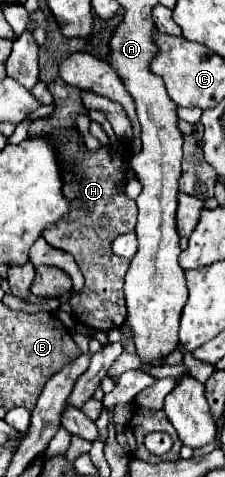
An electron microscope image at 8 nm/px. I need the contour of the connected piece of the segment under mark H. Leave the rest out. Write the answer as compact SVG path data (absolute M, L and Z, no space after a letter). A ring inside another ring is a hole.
M66 85L66 95L60 97L60 93L56 95L54 91L54 97L56 97L54 101L56 111L44 119L34 121L28 129L28 135L54 133L54 139L58 145L58 157L62 165L62 175L64 175L64 193L66 193L66 199L70 201L70 213L62 221L56 221L54 225L50 225L50 229L46 229L42 237L56 249L60 249L60 239L64 239L62 249L74 255L86 279L84 289L76 297L72 297L72 305L70 305L76 321L96 331L110 331L110 329L124 325L126 321L126 303L124 303L122 285L124 285L126 269L130 265L130 259L124 259L112 253L110 241L114 241L114 237L118 237L120 233L134 231L138 209L136 209L134 199L116 191L116 183L124 181L122 161L120 161L116 147L112 147L112 151L102 147L96 153L80 151L76 147L76 139L68 139L66 135L58 131L64 127L72 127L74 125L72 119L78 113L86 113L82 111L80 89ZM60 99L66 99L66 101L60 101Z

